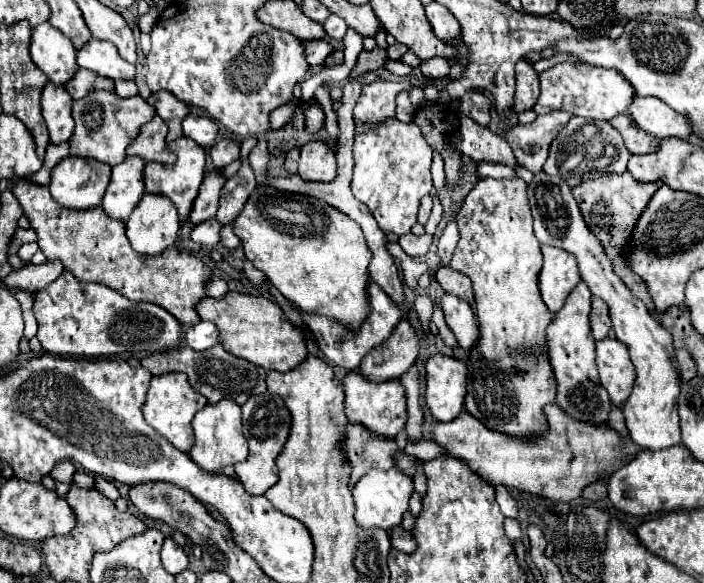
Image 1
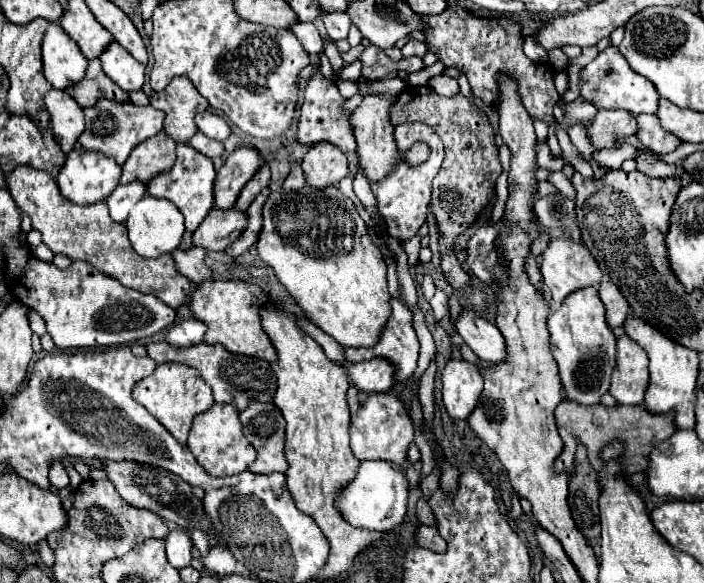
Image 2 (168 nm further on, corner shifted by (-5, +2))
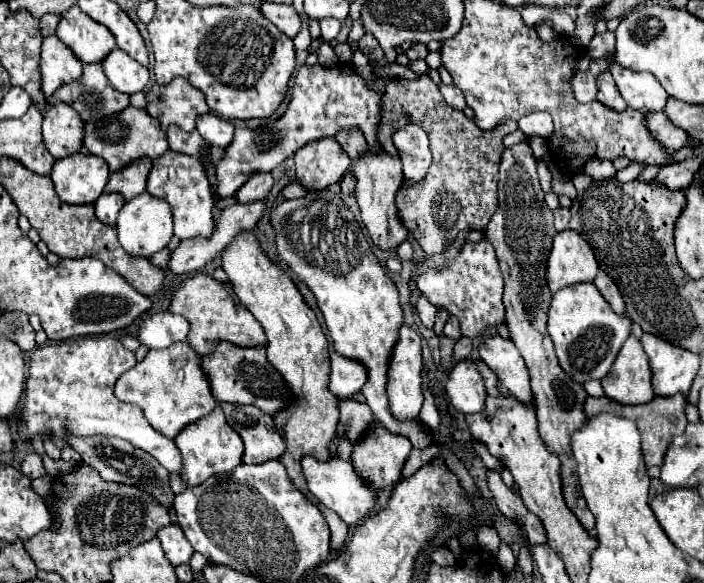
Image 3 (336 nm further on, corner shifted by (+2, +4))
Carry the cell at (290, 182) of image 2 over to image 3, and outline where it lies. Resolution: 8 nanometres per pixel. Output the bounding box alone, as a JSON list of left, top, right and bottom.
[283,183,307,199]

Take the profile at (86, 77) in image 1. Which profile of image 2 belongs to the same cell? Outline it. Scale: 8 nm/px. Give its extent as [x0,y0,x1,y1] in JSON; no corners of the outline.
[66,59,128,107]

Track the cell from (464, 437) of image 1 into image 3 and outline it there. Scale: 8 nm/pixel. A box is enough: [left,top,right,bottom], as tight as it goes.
[585,393,687,467]

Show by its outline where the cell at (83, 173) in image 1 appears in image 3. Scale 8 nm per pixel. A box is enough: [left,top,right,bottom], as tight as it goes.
[51,153,111,205]

